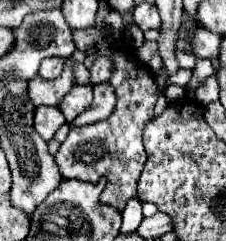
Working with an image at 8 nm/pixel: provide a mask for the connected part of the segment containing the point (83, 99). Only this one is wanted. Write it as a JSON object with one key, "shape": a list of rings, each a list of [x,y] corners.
{"shape":[[[73,86],[69,94],[65,94],[65,98],[61,100],[61,104],[57,104],[57,108],[61,110],[61,114],[65,116],[67,122],[75,120],[89,104],[93,102],[93,90],[91,86]]]}

